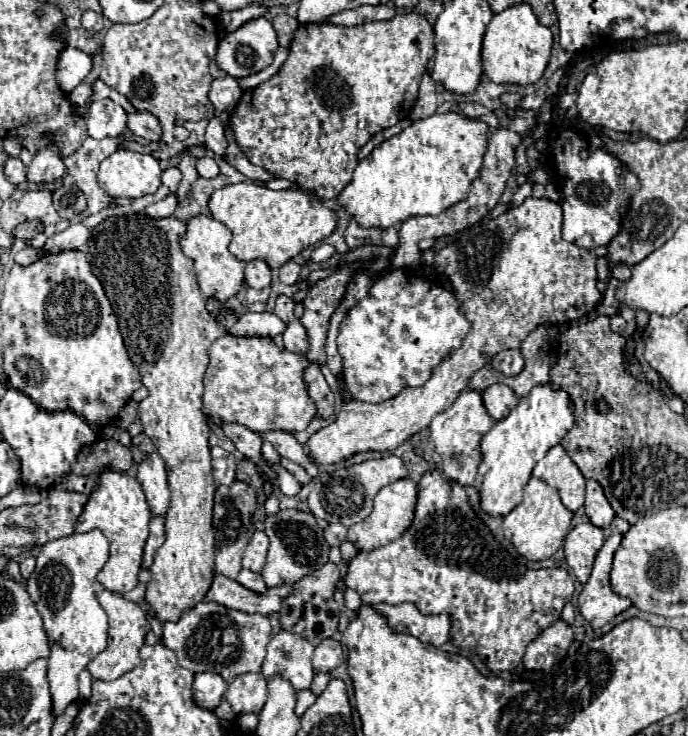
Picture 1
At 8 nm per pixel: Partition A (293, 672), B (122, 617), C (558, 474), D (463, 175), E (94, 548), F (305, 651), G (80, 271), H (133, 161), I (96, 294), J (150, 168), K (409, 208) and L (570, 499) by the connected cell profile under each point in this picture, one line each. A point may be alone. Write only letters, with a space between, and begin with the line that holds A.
A F
B
C L
D K
E
G I
H J

